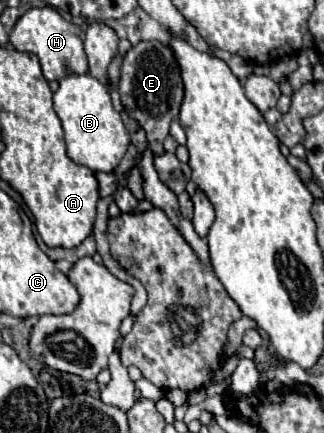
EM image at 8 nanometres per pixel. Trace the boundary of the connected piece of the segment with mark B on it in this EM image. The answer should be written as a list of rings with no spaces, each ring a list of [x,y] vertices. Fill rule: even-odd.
[[[70,74],[60,80],[60,88],[54,92],[54,110],[66,132],[68,156],[92,172],[114,172],[126,154],[130,134],[114,110],[106,86],[90,74]]]

